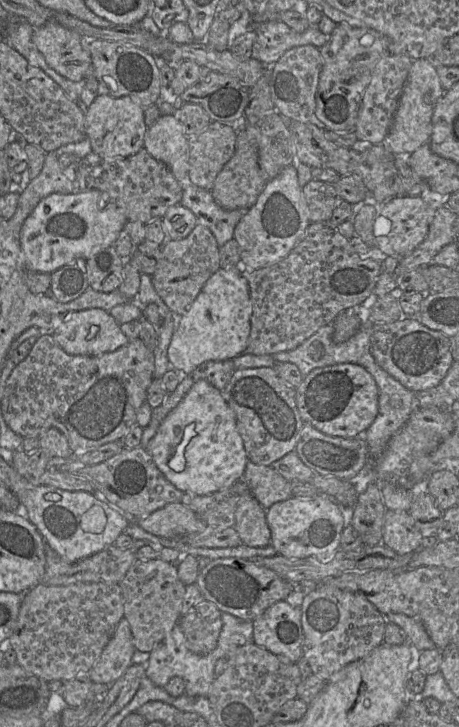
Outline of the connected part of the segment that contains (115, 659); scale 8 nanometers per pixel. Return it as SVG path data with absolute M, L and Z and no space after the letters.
M122 618L99 659L89 671L91 681L111 685L132 664L135 650L130 624L127 619Z

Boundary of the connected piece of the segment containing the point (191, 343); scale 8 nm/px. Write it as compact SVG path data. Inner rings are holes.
M241 267L219 268L181 316L173 333L167 356L174 370L189 374L204 362L233 360L245 354L252 312L249 285L242 276Z

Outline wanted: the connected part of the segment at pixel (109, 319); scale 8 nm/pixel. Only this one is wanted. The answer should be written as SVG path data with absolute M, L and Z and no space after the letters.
M101 308L72 312L54 328L52 337L66 353L82 356L99 356L113 352L129 342L129 339L121 331L120 324L109 311Z

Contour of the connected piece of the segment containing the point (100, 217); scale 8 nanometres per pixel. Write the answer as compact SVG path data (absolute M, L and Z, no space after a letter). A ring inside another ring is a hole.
M98 190L52 193L39 202L21 228L20 243L25 256L25 270L52 273L74 263L77 258L87 259L101 248L114 246L127 221L114 200Z

